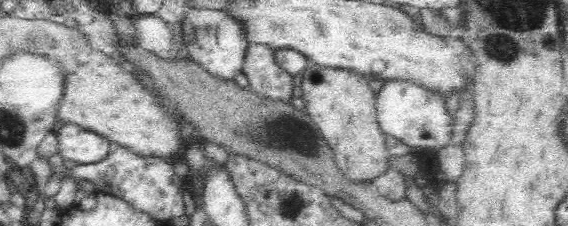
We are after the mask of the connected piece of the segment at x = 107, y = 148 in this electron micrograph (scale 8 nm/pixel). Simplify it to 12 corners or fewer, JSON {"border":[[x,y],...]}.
{"border":[[58,125],[58,152],[75,163],[105,159],[114,147],[79,125]]}

